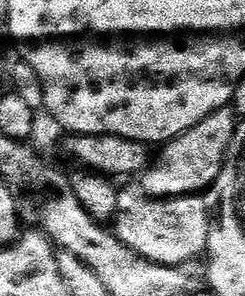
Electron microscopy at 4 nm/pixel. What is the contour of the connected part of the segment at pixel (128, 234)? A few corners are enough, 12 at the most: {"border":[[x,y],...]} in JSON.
{"border":[[125,189],[114,233],[158,264],[207,251],[199,193],[154,198]]}

